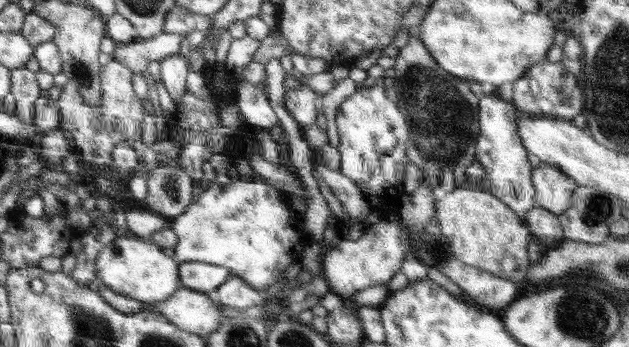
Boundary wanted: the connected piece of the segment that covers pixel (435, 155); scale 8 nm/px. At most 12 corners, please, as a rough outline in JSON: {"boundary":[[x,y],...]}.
{"boundary":[[409,36],[395,58],[406,156],[434,204],[471,165],[480,94]]}

